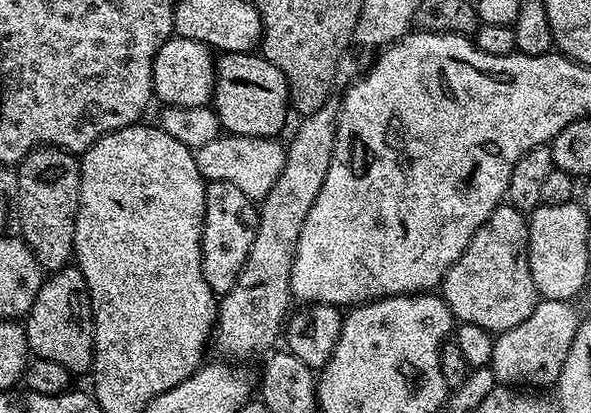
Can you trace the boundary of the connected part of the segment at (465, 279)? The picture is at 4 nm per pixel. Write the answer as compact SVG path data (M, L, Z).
M509 203L498 204L485 218L485 222L473 234L469 246L449 266L449 270L443 275L441 285L441 295L443 301L449 306L451 315L455 317L459 324L472 324L481 326L493 334L498 334L517 326L517 322L525 322L529 314L533 314L535 305L540 299L540 294L533 286L533 274L529 270L529 254L527 253L527 243L529 242L528 217L524 213L518 212Z

